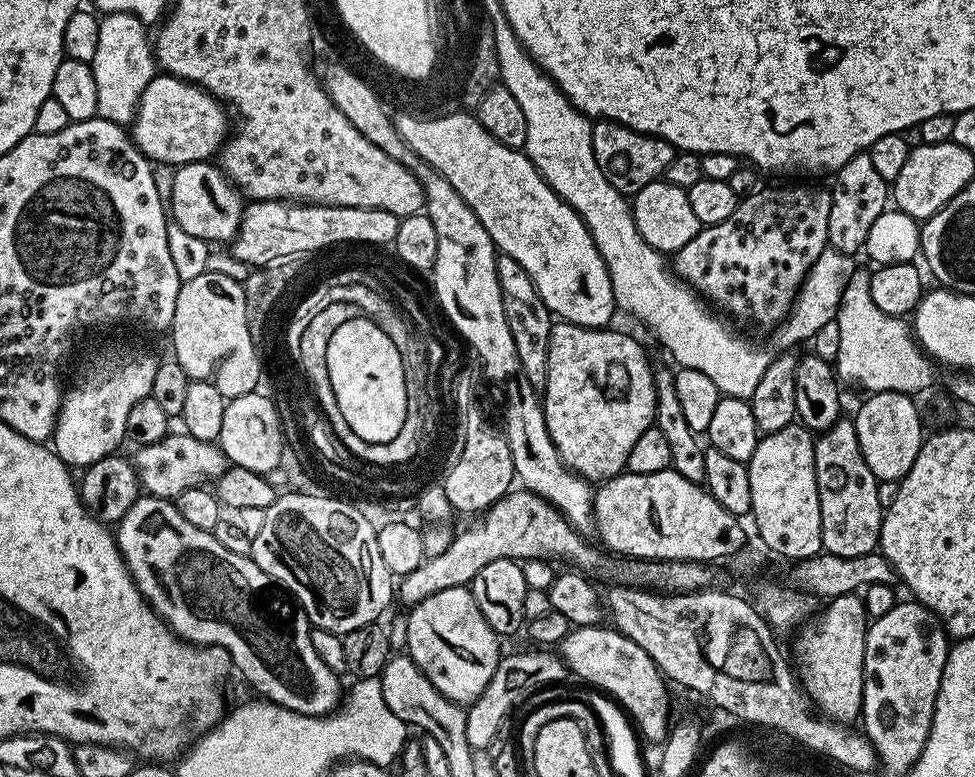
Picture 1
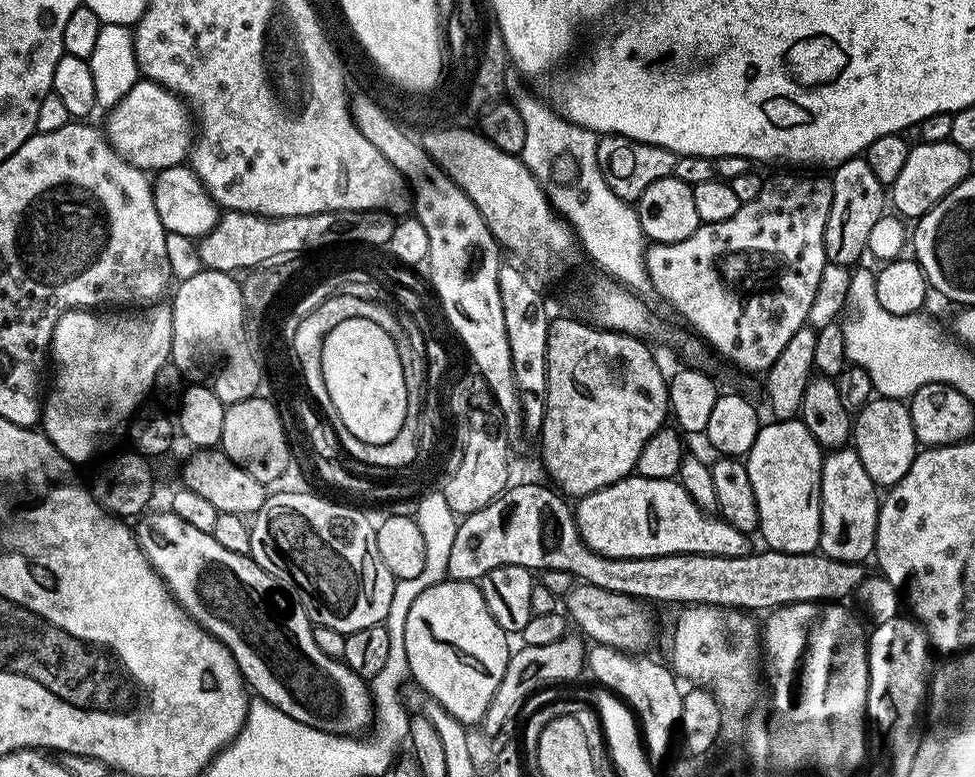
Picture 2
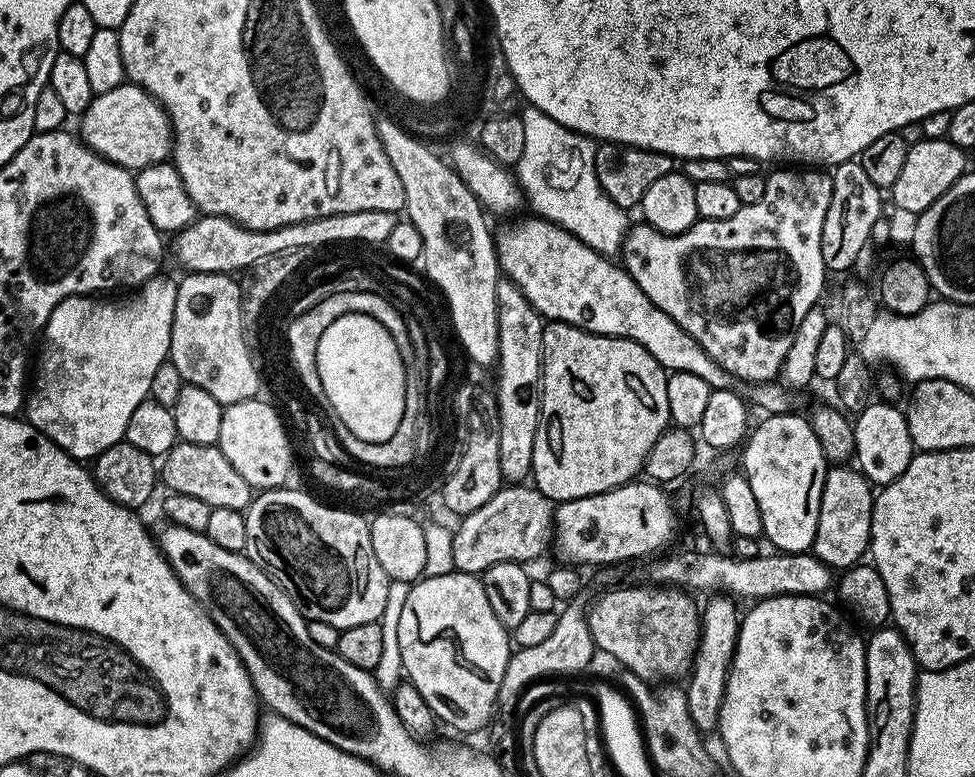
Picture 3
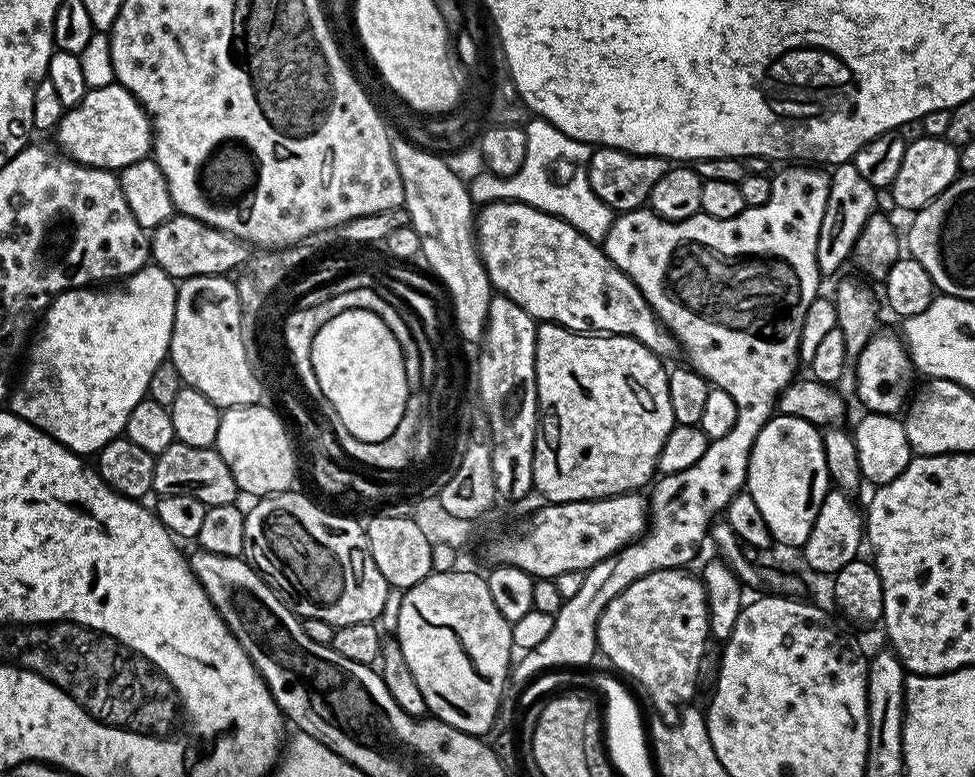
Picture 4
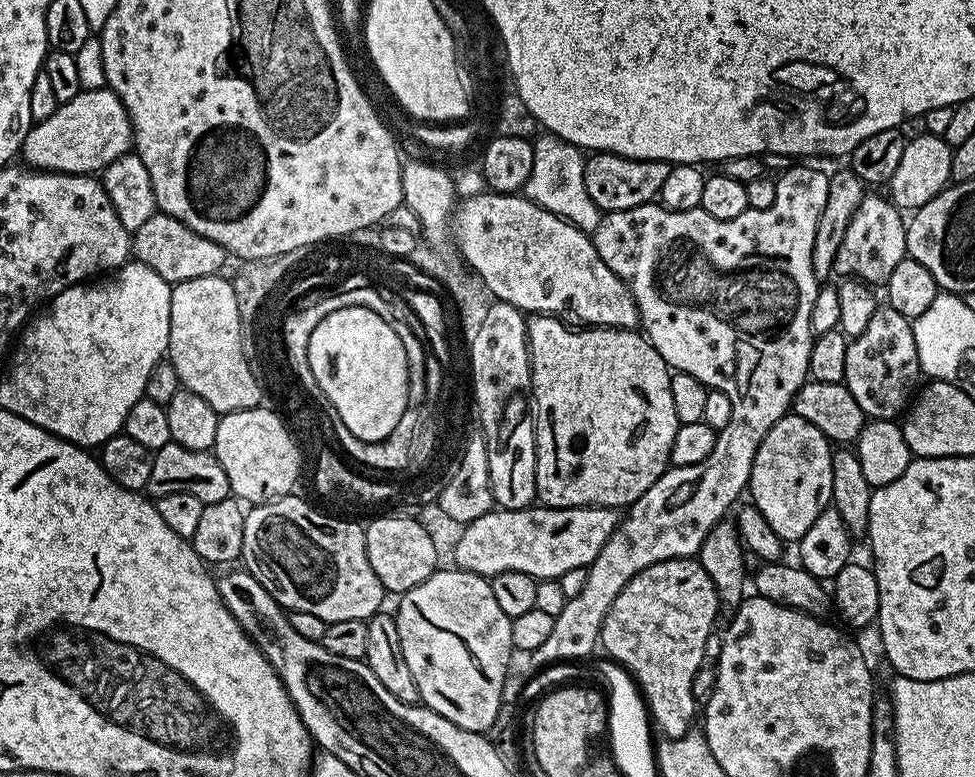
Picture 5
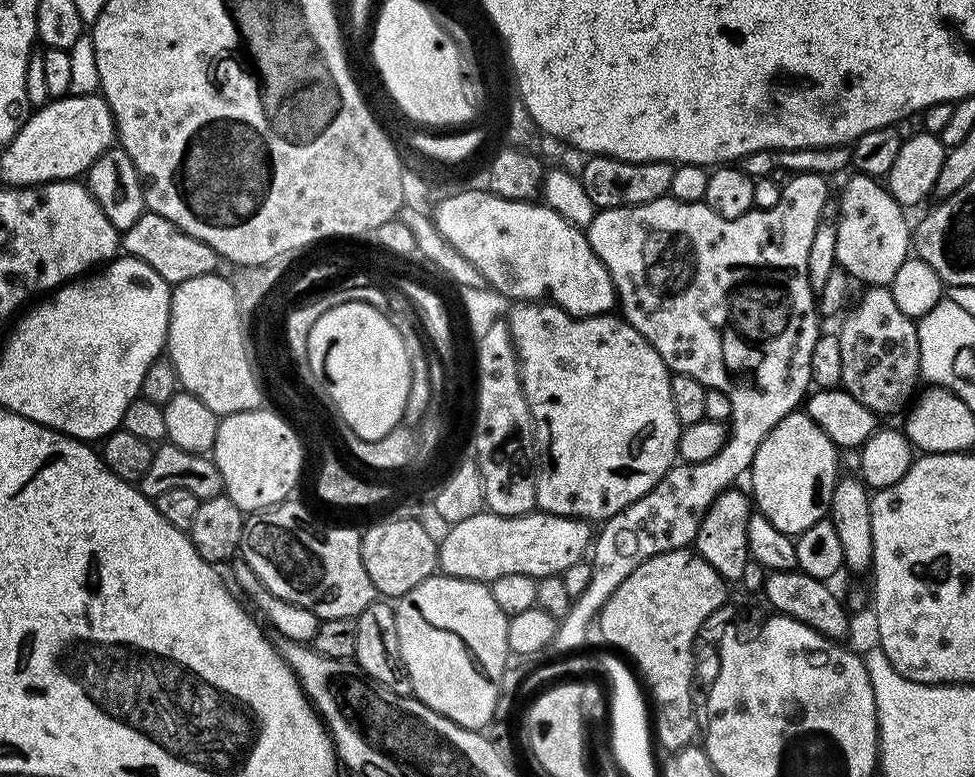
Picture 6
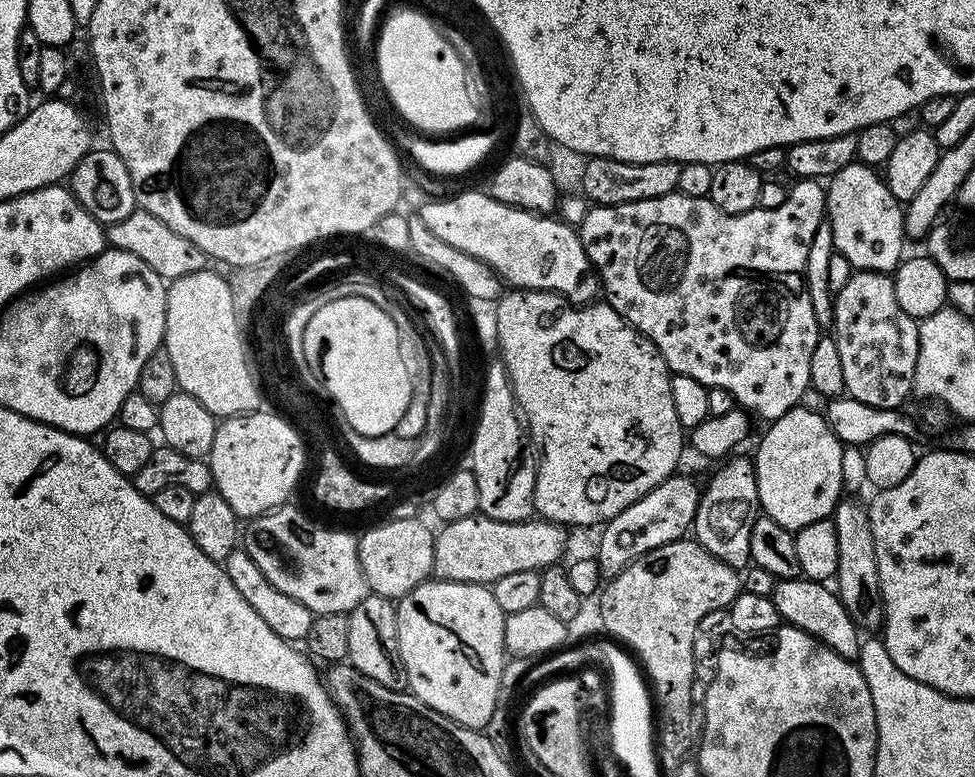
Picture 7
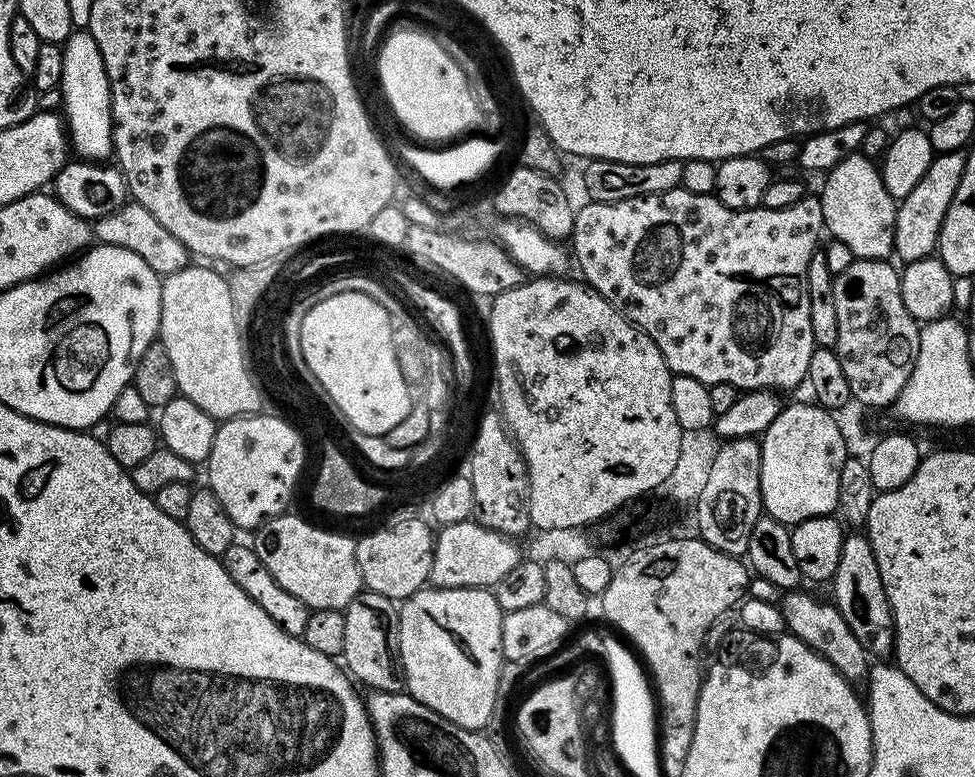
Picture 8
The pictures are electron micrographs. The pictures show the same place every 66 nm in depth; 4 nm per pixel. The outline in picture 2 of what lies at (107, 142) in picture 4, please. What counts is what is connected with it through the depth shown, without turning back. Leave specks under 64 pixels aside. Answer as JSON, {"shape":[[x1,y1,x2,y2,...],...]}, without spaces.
{"shape":[[141,78,107,116,109,143,121,158,129,160,135,168,155,174,189,159,194,143,194,116,187,103,169,88]]}

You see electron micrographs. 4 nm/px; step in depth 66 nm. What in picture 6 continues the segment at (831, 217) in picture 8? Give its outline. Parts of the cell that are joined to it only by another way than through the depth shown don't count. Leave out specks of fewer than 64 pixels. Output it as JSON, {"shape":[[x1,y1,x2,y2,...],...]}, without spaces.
{"shape":[[854,174,854,177,852,177,843,188,840,200,838,199,837,220,839,224,837,245,835,246,837,265,845,271,848,277,855,281,857,279,862,282,861,284,863,285,869,287,887,287,888,285,891,285,894,275,898,274,898,269,902,266,902,262,909,259,912,250,912,226,910,220,908,224,906,216,908,216,907,211,901,207,899,202,897,202,897,200,888,192,887,187,884,187,875,177]]}

